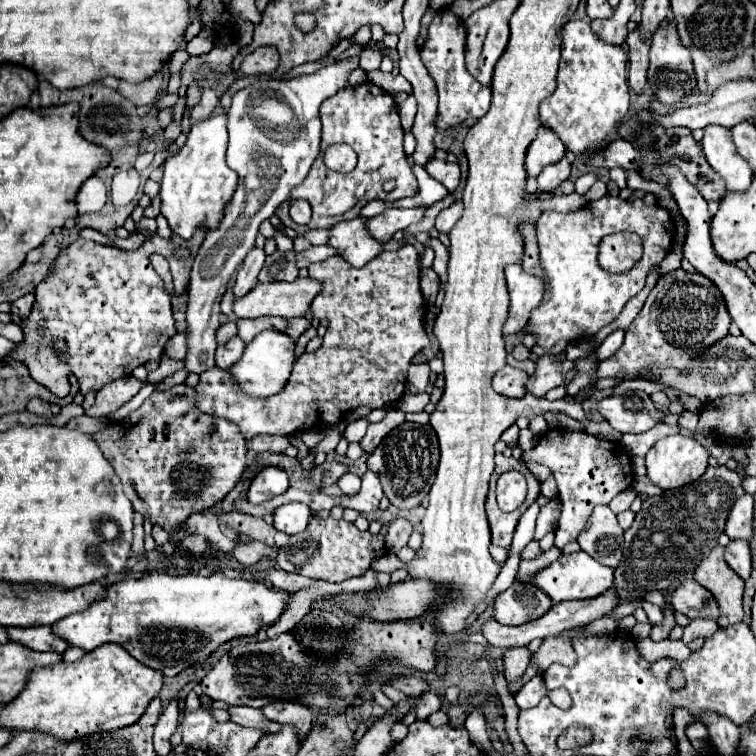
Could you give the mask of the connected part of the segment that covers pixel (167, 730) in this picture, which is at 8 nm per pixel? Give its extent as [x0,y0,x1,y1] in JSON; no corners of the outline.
[154,697,180,755]

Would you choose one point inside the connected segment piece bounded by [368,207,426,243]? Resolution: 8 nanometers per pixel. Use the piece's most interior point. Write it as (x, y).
(383, 226)

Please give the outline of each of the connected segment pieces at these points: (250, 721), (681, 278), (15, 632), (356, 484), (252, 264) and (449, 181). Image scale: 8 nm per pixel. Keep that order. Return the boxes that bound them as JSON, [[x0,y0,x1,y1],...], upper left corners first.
[[228,705,280,733],[598,269,732,379],[8,625,68,653],[338,473,360,497],[232,249,264,297],[426,159,460,193]]

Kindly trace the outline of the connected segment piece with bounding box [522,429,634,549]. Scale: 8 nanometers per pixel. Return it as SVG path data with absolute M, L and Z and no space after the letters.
M552 429L538 437L536 447L522 453L522 461L540 463L554 471L558 483L558 499L562 503L562 513L556 527L554 545L562 549L570 541L576 541L578 533L584 529L592 509L600 503L610 503L620 491L628 489L634 483L634 473L628 453L612 441L598 439L584 431Z

